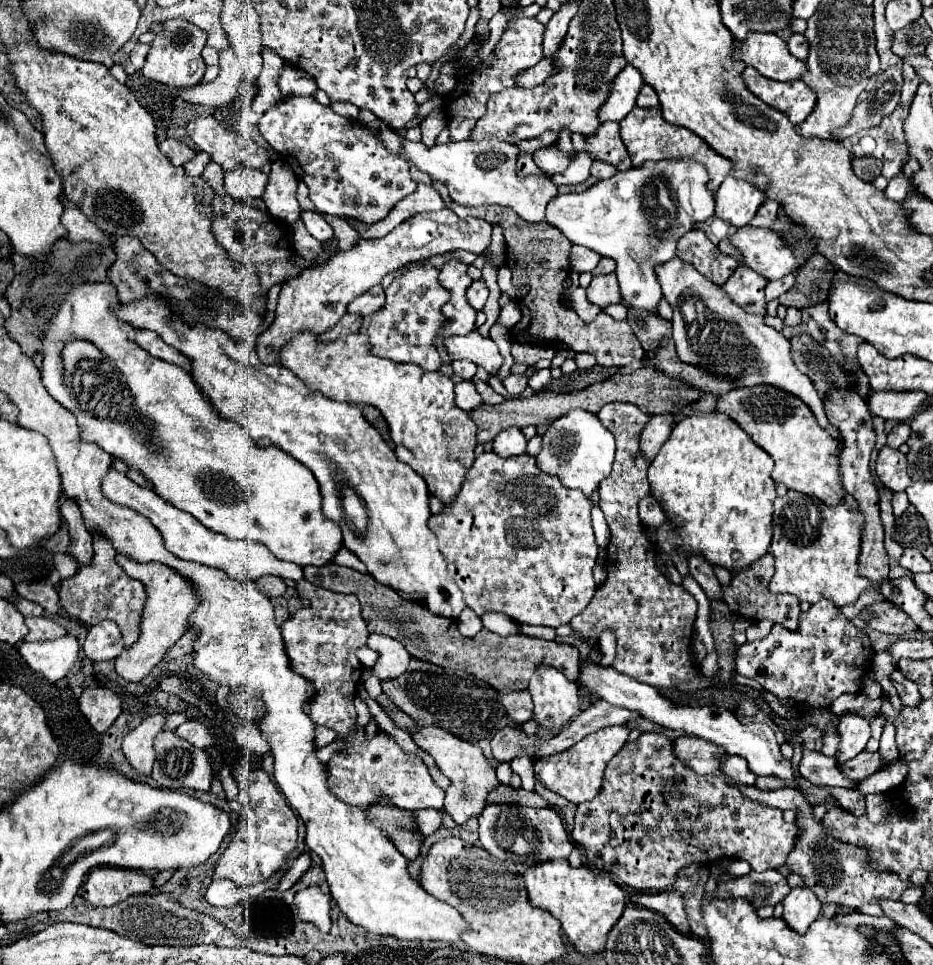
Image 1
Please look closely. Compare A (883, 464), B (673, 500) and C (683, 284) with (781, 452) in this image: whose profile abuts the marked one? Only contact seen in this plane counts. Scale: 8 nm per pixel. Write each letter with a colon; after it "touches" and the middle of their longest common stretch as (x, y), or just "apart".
A: apart
B: touches (752, 441)
C: touches (805, 404)

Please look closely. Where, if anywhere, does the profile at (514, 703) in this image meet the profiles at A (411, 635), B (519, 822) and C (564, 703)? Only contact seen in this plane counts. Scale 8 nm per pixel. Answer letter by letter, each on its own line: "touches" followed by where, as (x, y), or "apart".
A: touches (512, 692)
B: apart
C: touches (532, 701)

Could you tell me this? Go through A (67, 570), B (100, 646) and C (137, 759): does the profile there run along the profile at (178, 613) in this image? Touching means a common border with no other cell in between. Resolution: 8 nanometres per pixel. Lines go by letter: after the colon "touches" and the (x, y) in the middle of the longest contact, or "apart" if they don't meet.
A: apart
B: touches (119, 653)
C: apart

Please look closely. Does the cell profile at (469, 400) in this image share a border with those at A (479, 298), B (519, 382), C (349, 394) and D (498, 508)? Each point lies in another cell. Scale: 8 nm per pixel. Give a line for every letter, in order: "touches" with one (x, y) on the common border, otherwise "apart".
A: apart
B: apart
C: touches (454, 401)
D: apart

